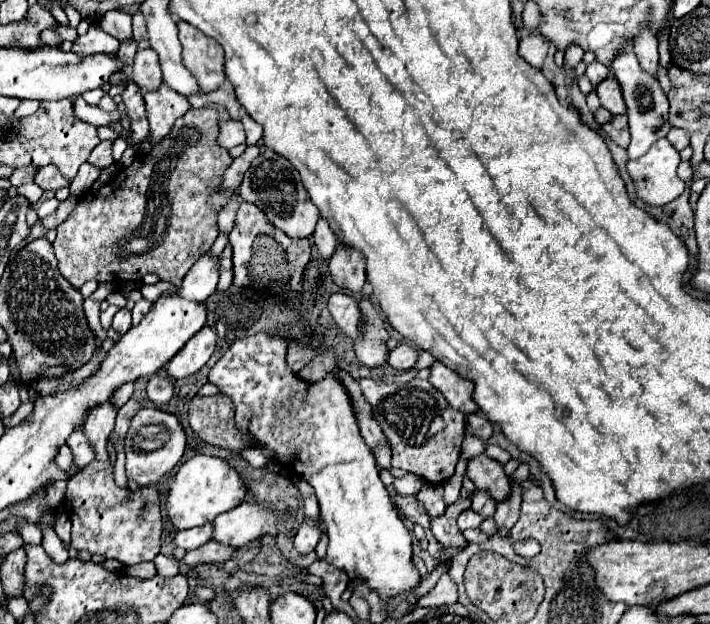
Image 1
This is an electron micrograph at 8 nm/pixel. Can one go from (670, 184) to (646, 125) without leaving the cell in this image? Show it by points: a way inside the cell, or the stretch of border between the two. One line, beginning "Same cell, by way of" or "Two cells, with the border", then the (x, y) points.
Two cells, with the border (628, 160), (638, 159), (641, 155), (645, 155), (645, 153), (653, 146), (653, 143), (656, 143), (659, 139), (667, 138)

